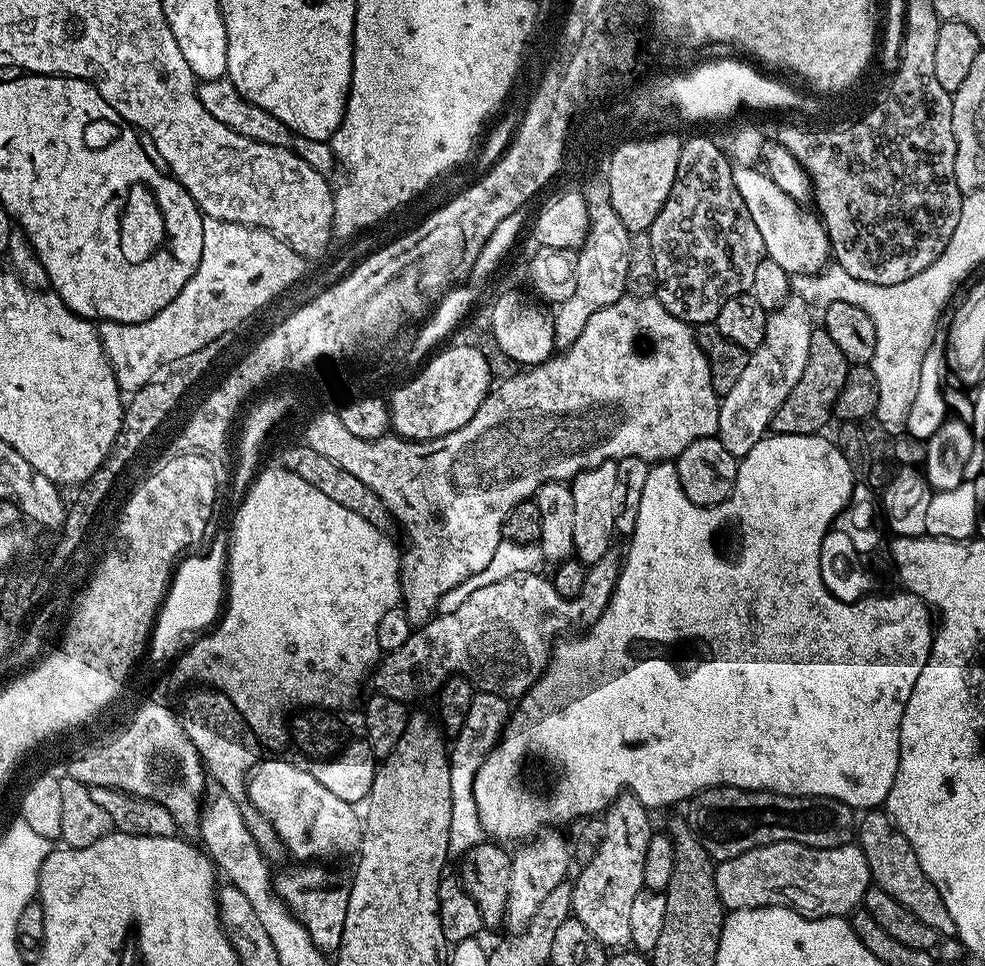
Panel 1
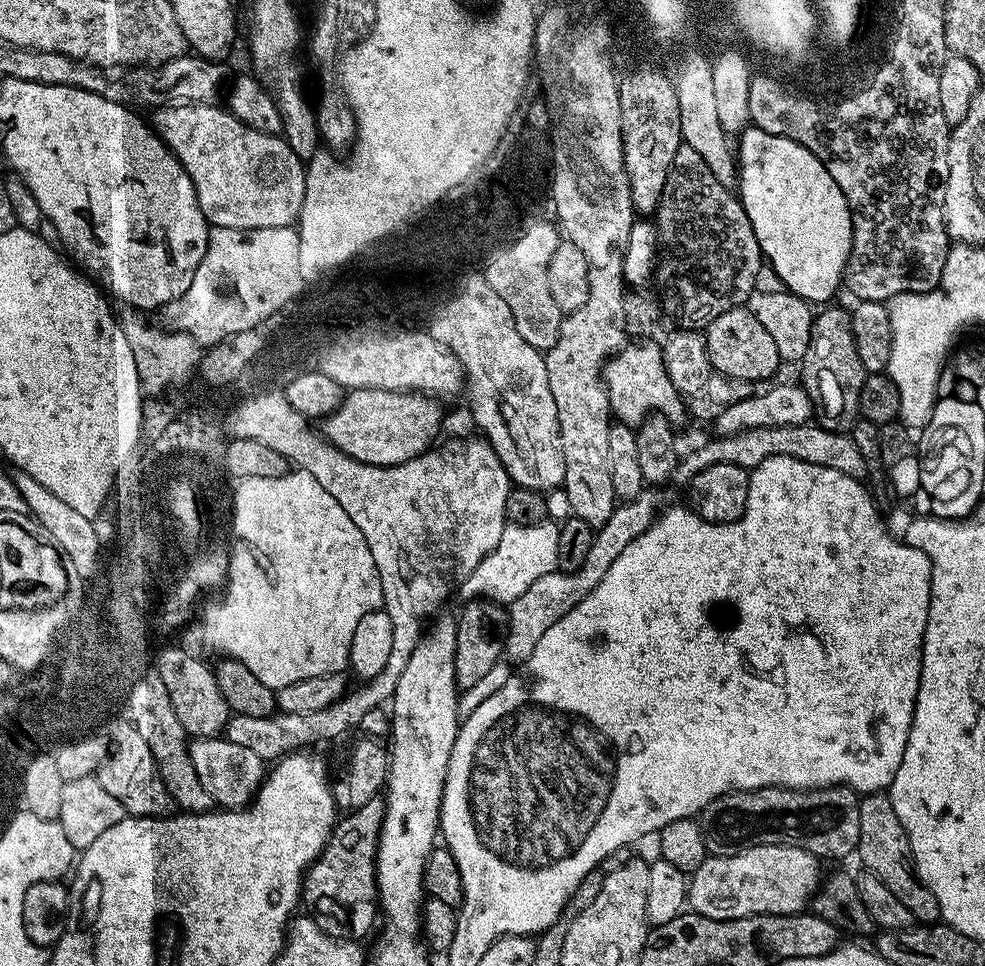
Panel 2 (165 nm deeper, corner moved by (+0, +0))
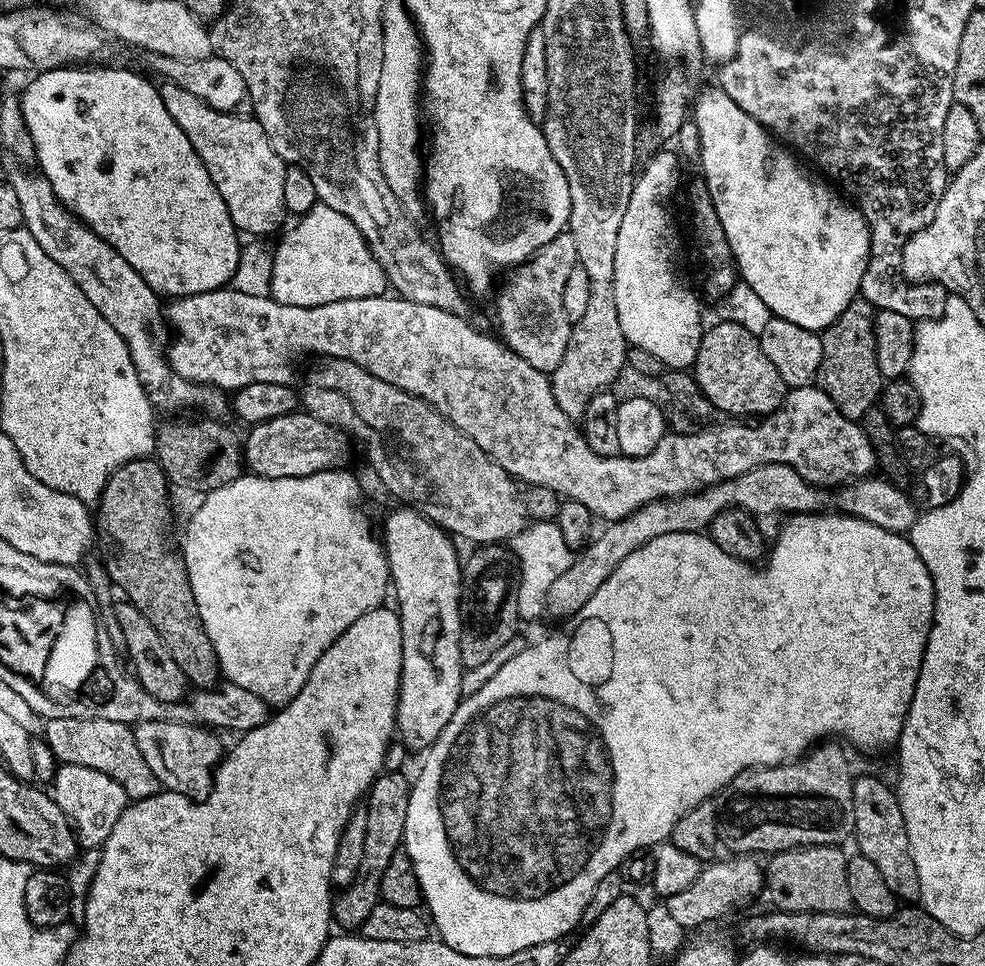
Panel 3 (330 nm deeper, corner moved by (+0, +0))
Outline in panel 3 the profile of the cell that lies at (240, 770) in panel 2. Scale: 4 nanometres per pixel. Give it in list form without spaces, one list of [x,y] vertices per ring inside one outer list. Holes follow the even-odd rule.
[[[142,721],[135,725],[134,731],[138,750],[142,750],[142,758],[146,758],[146,763],[149,764],[150,770],[154,770],[161,786],[169,792],[177,792],[183,796],[193,798],[207,796],[209,790],[212,789],[216,766],[226,752],[225,745],[220,745],[220,740],[216,737],[219,735],[215,731],[209,730],[199,723],[183,725],[180,722],[172,721]]]

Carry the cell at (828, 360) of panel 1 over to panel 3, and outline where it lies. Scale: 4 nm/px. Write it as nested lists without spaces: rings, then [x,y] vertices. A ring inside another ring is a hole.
[[[857,298],[838,314],[838,318],[821,335],[822,360],[818,377],[819,387],[838,406],[848,420],[863,421],[871,408],[877,407],[880,390],[886,381],[878,370],[878,354],[874,346],[874,318],[877,309],[869,300]]]

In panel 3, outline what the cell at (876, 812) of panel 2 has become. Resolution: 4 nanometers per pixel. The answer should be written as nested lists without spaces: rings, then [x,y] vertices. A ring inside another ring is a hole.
[[[857,775],[852,781],[854,790],[854,841],[859,855],[870,858],[874,867],[882,873],[886,886],[894,890],[897,901],[916,902],[920,898],[918,870],[910,854],[910,838],[906,838],[906,822],[902,818],[902,806],[898,802],[893,785],[883,784],[876,776]]]

